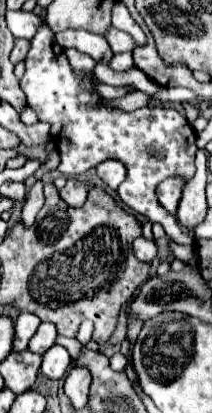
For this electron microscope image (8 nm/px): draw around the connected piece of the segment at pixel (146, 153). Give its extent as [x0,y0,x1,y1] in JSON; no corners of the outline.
[21,24,195,246]

